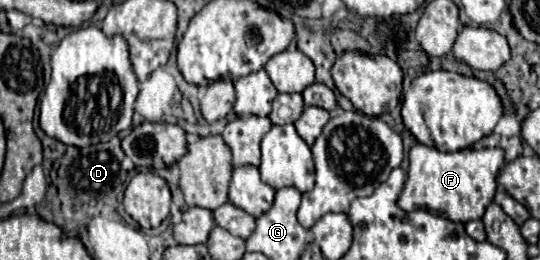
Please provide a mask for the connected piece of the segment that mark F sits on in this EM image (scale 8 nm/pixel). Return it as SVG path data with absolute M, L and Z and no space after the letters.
M416 143L410 149L410 165L408 165L408 173L406 173L406 183L404 183L404 191L398 199L398 205L404 211L414 211L414 209L430 209L430 211L442 211L444 217L448 217L450 221L472 221L472 219L482 219L486 205L492 201L494 191L496 191L496 175L504 163L504 153L502 149L462 149L456 153L440 153L434 147L426 147L422 143Z

